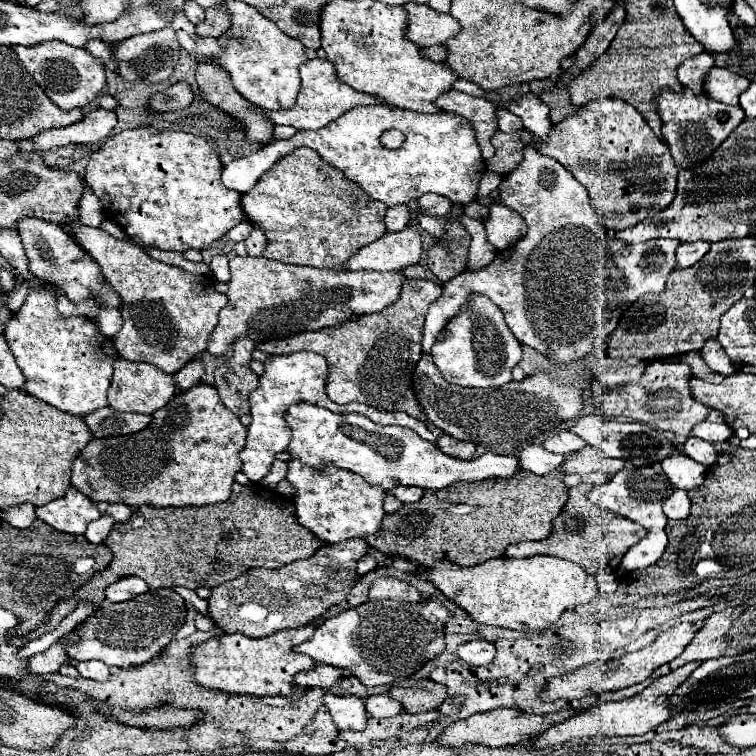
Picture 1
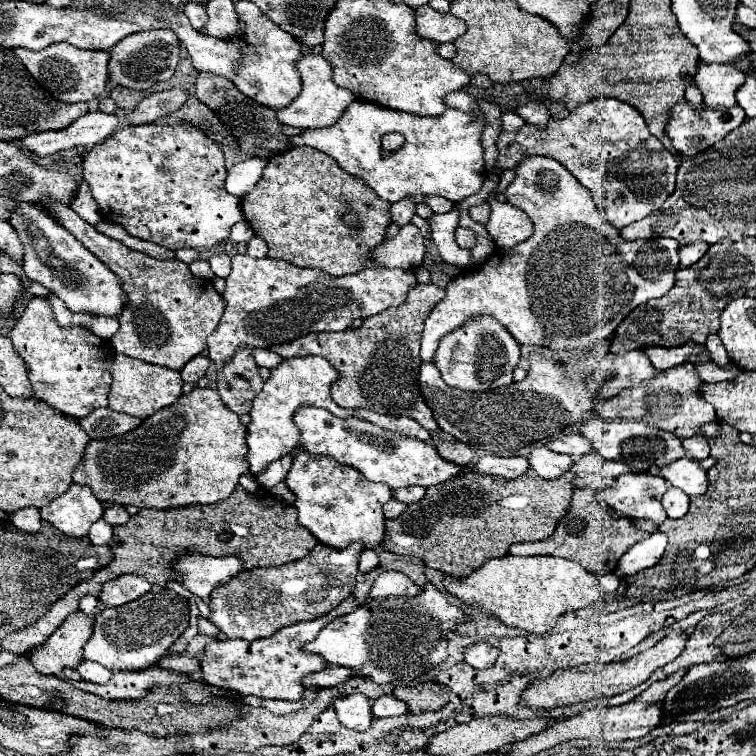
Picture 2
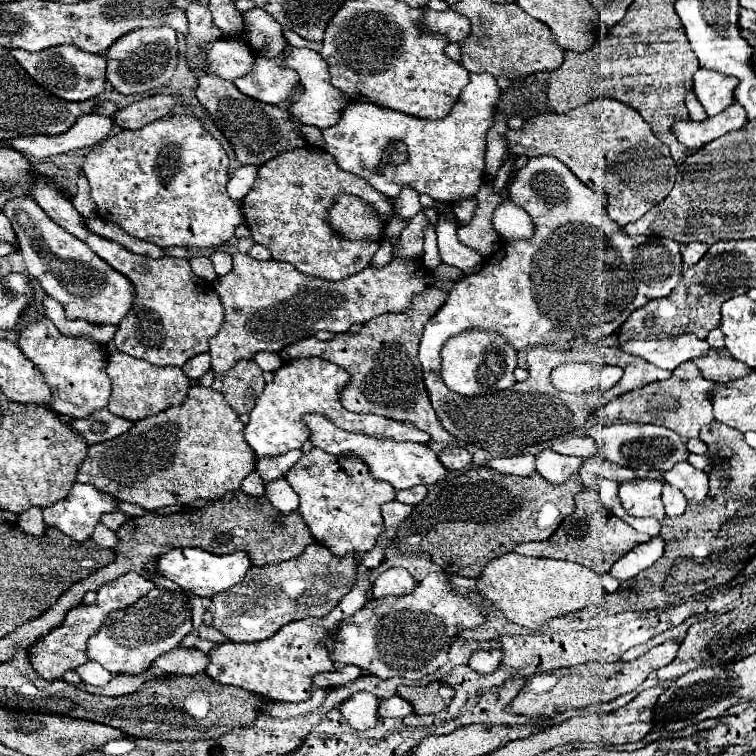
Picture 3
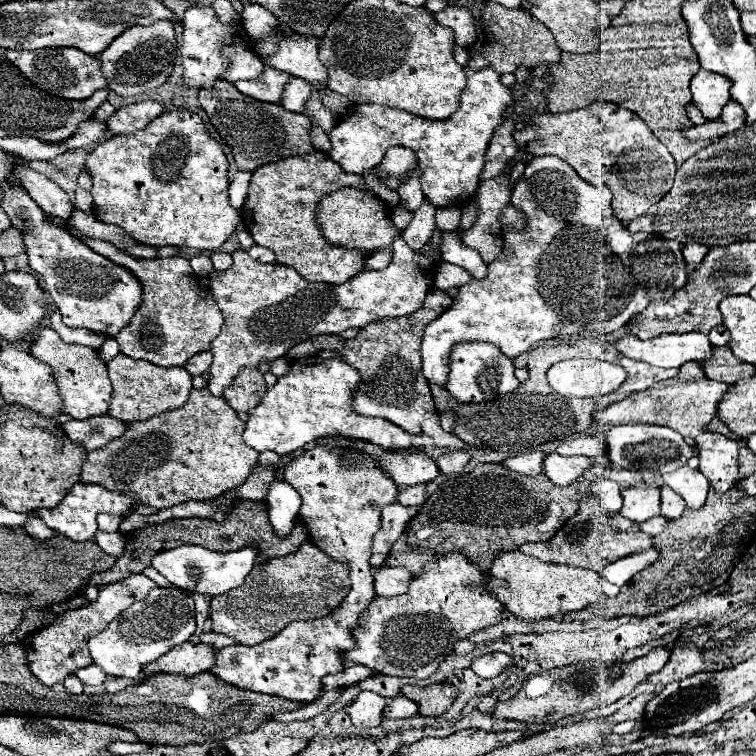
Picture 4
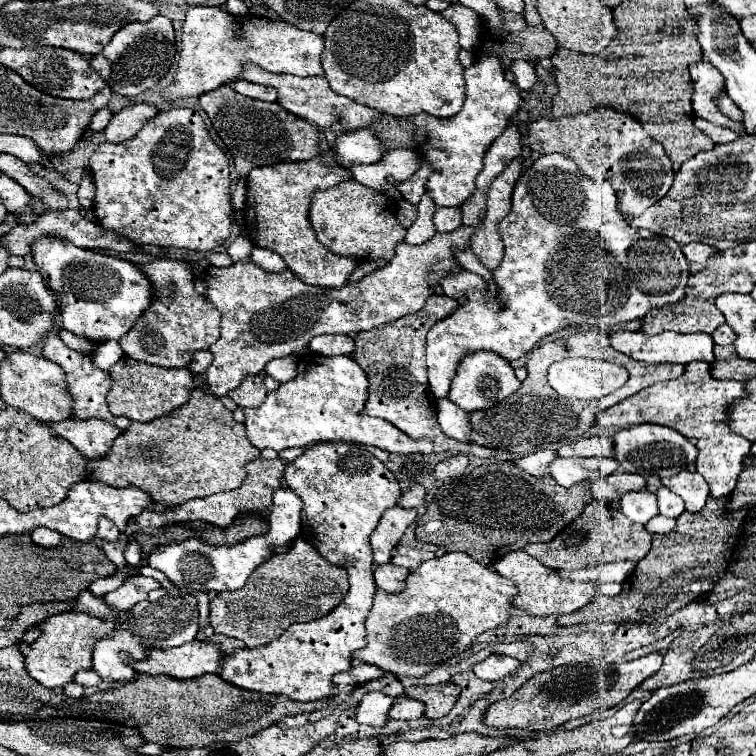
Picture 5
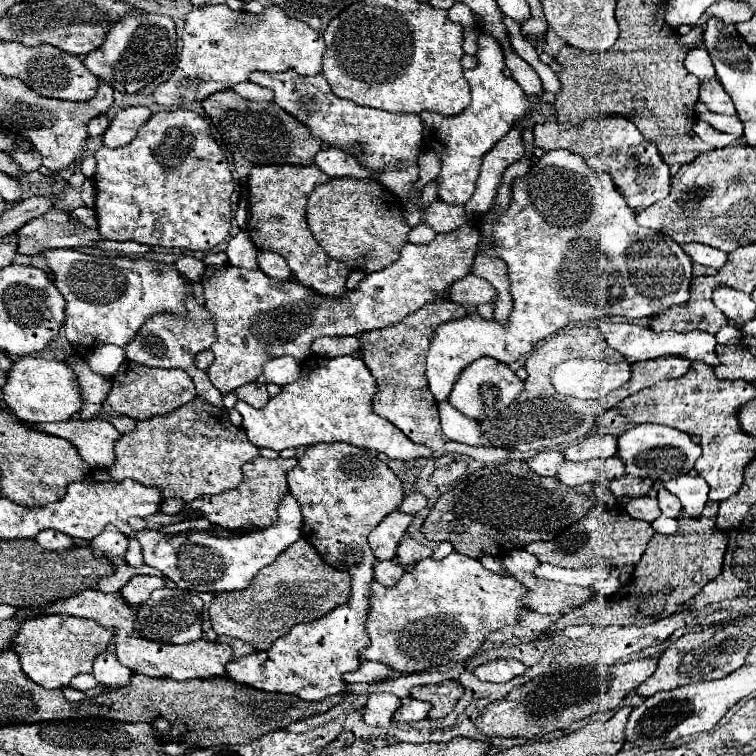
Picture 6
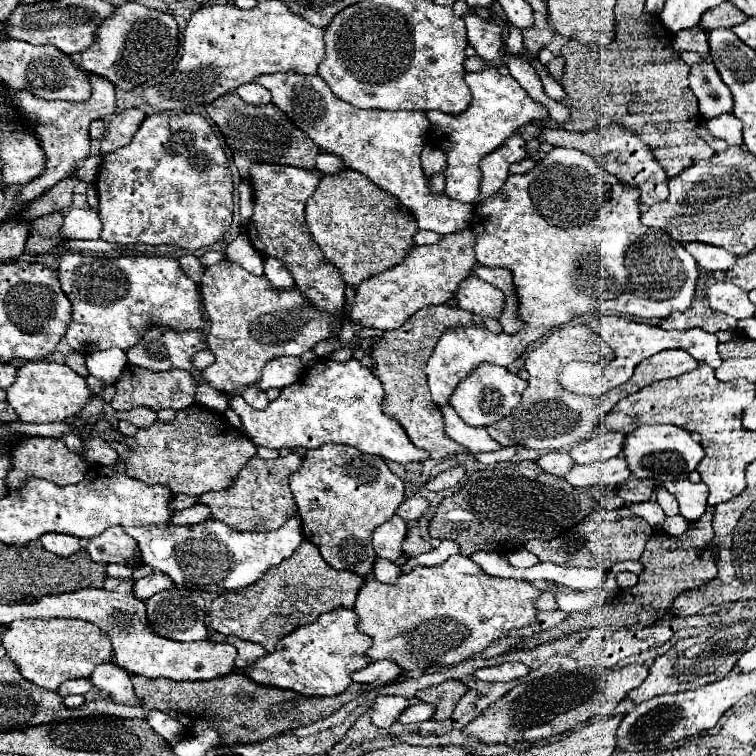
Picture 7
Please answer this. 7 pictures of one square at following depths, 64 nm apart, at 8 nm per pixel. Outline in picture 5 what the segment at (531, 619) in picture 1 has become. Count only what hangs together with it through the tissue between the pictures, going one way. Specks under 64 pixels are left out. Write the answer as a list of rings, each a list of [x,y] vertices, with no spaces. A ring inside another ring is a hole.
[[[524,550],[508,552],[506,556],[502,556],[494,564],[494,570],[498,574],[514,580],[514,584],[518,586],[518,596],[516,596],[514,606],[522,608],[522,610],[526,610],[528,614],[534,614],[534,616],[550,616],[550,614],[560,616],[564,612],[576,612],[582,606],[586,606],[598,594],[598,586],[594,582],[562,580],[550,568],[540,564],[536,558],[532,558]]]

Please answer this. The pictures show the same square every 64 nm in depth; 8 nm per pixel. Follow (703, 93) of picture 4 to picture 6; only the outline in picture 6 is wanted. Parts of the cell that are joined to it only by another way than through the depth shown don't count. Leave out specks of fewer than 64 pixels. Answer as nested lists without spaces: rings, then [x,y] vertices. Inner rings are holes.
[[[704,48],[690,50],[686,54],[684,62],[686,62],[686,70],[692,72],[692,74],[696,74],[698,78],[712,78],[712,76],[716,76],[714,66],[710,62],[710,56],[708,56],[708,52]],[[696,104],[696,114],[700,120],[708,122],[714,130],[718,132],[724,132],[724,134],[732,134],[736,138],[742,138],[742,124],[740,124],[740,118],[736,116],[720,116],[720,114],[710,114],[706,110],[704,104]]]

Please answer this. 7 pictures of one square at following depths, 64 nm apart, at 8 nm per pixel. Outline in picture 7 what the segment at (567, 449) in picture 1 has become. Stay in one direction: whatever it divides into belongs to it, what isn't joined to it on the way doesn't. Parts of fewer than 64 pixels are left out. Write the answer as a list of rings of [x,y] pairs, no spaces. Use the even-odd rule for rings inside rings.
[[[606,432],[602,436],[594,436],[586,442],[580,442],[570,450],[570,456],[576,464],[592,464],[592,462],[604,462],[618,456],[622,448],[624,448],[624,434]]]

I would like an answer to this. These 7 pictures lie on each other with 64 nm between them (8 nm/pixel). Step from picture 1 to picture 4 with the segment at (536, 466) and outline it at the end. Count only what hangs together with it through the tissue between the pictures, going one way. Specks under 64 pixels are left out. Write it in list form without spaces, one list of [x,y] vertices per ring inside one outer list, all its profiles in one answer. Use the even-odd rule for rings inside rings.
[[[556,452],[548,454],[544,460],[544,474],[558,486],[568,486],[574,480],[578,480],[590,466],[594,466],[594,458],[582,458],[582,456],[572,456],[564,458]]]

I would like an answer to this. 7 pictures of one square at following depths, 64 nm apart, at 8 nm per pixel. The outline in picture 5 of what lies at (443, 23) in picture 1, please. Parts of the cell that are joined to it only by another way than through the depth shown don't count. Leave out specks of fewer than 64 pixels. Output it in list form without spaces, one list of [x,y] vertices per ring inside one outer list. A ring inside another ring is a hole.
[[[452,4],[450,8],[446,8],[442,12],[442,16],[456,26],[456,30],[460,34],[460,46],[468,52],[476,52],[472,48],[478,46],[478,38],[480,38],[478,14],[462,4]]]

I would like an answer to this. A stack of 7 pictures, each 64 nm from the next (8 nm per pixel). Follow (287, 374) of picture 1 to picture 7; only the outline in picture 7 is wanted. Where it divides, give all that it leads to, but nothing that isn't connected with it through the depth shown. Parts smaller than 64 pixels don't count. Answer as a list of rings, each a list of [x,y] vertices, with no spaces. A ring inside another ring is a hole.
[[[320,358],[318,364],[312,368],[306,368],[300,382],[286,386],[280,390],[280,396],[268,404],[264,410],[254,410],[244,402],[242,396],[232,396],[230,398],[230,408],[240,416],[242,426],[250,440],[260,446],[268,448],[306,448],[314,450],[320,448],[322,444],[342,444],[342,446],[354,446],[360,452],[380,456],[384,460],[392,460],[398,464],[408,464],[408,462],[422,462],[428,458],[428,452],[418,450],[406,430],[400,426],[400,422],[388,414],[382,412],[382,400],[384,400],[384,388],[380,380],[358,360],[348,360],[348,362],[332,362],[328,358]]]

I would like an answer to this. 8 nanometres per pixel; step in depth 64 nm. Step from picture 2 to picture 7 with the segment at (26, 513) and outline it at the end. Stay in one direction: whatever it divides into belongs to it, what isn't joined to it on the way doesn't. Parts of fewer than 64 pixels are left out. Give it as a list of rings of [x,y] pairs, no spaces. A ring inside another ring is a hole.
[[[48,534],[48,536],[42,536],[40,542],[48,552],[66,556],[66,558],[80,550],[80,538],[68,536],[68,534]]]

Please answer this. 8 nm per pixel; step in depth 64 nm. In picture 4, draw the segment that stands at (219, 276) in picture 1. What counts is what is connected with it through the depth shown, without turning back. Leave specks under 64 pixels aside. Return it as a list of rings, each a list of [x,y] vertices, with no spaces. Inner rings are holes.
[[[214,252],[210,256],[210,260],[212,260],[212,264],[214,264],[216,270],[228,270],[232,266],[232,256],[224,254],[224,252]]]

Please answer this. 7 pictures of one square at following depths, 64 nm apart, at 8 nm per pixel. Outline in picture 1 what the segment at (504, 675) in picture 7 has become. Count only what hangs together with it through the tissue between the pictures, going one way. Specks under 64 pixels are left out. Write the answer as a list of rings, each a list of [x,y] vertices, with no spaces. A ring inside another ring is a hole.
[[[476,640],[476,642],[466,642],[462,646],[458,646],[458,656],[472,664],[472,666],[486,666],[494,660],[496,656],[496,648],[492,642],[486,640]]]

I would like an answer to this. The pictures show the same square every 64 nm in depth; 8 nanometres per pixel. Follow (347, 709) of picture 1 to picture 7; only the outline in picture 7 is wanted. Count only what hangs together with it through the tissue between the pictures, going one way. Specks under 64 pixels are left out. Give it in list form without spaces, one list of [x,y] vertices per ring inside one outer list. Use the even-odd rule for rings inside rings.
[[[378,696],[372,706],[372,722],[380,728],[390,728],[408,706],[410,700],[404,696]]]

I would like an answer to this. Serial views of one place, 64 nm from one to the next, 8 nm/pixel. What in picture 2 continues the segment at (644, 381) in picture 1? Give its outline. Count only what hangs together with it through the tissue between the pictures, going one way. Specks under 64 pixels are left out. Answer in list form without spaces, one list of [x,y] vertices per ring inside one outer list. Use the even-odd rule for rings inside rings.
[[[684,362],[676,368],[664,372],[656,380],[646,380],[636,388],[628,388],[622,394],[616,394],[612,400],[596,400],[596,412],[602,418],[624,418],[624,420],[638,420],[644,424],[652,424],[656,428],[664,428],[680,438],[688,438],[700,432],[702,424],[714,420],[712,406],[700,394],[702,380],[696,372],[692,362]]]

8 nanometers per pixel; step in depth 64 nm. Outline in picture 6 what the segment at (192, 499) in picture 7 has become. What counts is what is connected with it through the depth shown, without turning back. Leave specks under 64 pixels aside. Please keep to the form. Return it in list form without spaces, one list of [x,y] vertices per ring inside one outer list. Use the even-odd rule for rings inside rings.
[[[168,498],[168,500],[162,500],[162,512],[166,514],[178,514],[178,512],[182,512],[182,508],[184,508],[184,500],[180,500],[180,498]]]

